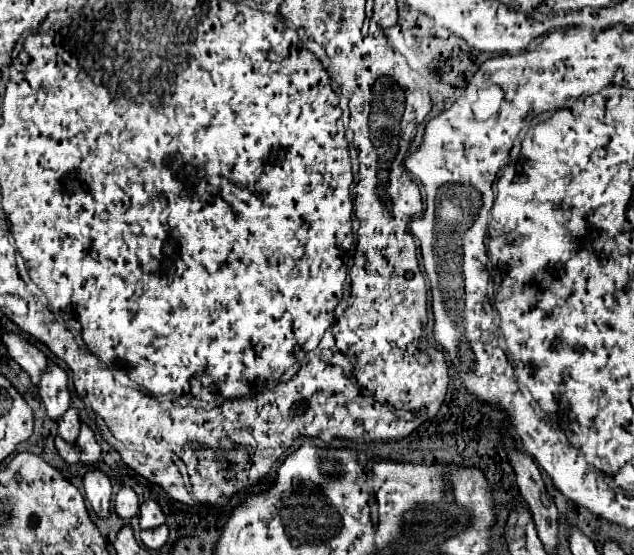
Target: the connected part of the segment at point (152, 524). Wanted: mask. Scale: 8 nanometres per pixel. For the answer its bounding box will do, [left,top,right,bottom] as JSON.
[139,499,165,529]

